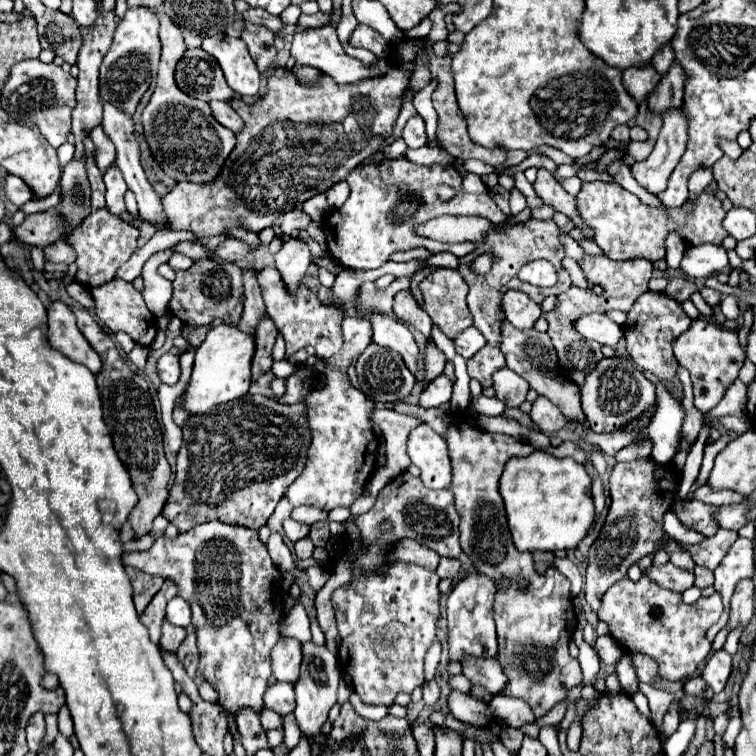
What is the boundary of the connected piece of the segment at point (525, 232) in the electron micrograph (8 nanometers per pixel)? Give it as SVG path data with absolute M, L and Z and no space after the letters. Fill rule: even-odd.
M440 216L436 220L430 220L428 224L418 228L424 236L440 240L440 242L462 242L462 240L470 240L476 244L474 252L466 254L464 258L460 258L460 266L458 272L462 274L462 278L466 280L466 284L470 286L468 292L468 308L472 312L472 322L474 326L486 336L488 344L478 350L470 360L468 360L468 374L470 378L478 380L482 384L482 388L490 388L492 386L492 374L500 368L506 366L504 362L504 354L500 352L498 344L500 344L500 324L504 320L504 312L500 308L500 298L506 290L514 288L514 290L522 290L526 292L534 302L542 302L546 296L550 294L562 294L572 286L570 274L564 270L562 260L566 256L564 252L564 244L560 242L560 234L562 230L556 226L554 220L536 220L536 218L528 218L526 222L518 222L518 224L504 224L500 230L496 230L496 226L490 220L484 218L464 218L464 216ZM482 252L492 252L494 254L494 264L492 270L488 274L472 274L470 272L470 260L474 260L476 256L480 256ZM536 258L546 258L550 260L558 272L560 272L560 282L552 288L540 288L540 286L532 286L528 282L522 282L518 278L518 272L524 264L536 260Z

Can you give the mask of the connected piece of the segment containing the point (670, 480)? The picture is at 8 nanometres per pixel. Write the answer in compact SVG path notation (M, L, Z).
M652 456L636 458L632 462L616 462L610 474L610 510L604 522L604 530L600 530L598 540L588 552L588 568L586 568L586 584L584 594L586 602L596 608L600 606L600 596L620 578L626 576L626 570L638 562L640 558L654 554L658 548L668 552L670 562L678 568L694 568L692 556L680 544L674 544L674 538L666 538L662 520L670 506L674 506L674 496L678 490L678 474L668 468L668 464L658 464Z

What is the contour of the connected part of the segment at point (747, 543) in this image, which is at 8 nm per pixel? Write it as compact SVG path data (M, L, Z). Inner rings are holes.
M737 538L736 542L732 544L732 548L722 558L722 562L714 570L714 578L716 578L714 580L714 588L716 588L716 592L720 592L720 596L724 600L724 614L710 628L710 632L708 632L710 642L720 632L718 628L722 628L722 626L728 624L728 616L730 616L730 596L734 592L736 582L742 580L742 578L752 578L754 572L754 541L747 538Z

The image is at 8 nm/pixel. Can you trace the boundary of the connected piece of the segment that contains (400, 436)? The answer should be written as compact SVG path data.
M374 410L372 414L372 422L374 426L380 426L384 432L384 446L386 446L386 466L380 468L380 472L376 472L368 484L368 494L358 498L350 510L352 514L362 514L368 512L368 508L374 504L374 498L378 496L378 492L392 482L400 472L408 470L408 466L412 464L406 452L406 440L412 428L416 428L420 424L420 418L410 416L410 414L400 414L396 410Z

